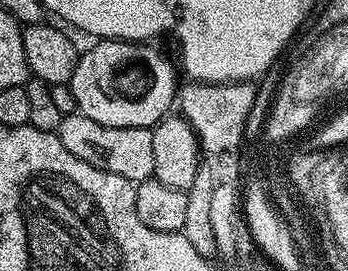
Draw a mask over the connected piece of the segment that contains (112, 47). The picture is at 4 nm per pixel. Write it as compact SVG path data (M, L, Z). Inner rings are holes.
M100 38L97 39L93 44L96 45L94 45L89 52L86 52L86 50L80 52L80 61L77 62L76 69L74 70L74 74L72 75L72 79L70 81L72 89L74 90L76 112L81 116L85 116L86 118L94 118L94 122L102 122L102 126L122 126L123 128L155 128L165 116L169 115L171 108L168 107L170 107L171 104L173 107L174 101L178 96L178 79L176 80L177 69L174 67L174 64L174 69L172 69L171 62L168 60L163 60L163 58L160 57L159 50L152 48L156 46L149 46L144 42L133 42L130 40L105 40Z

